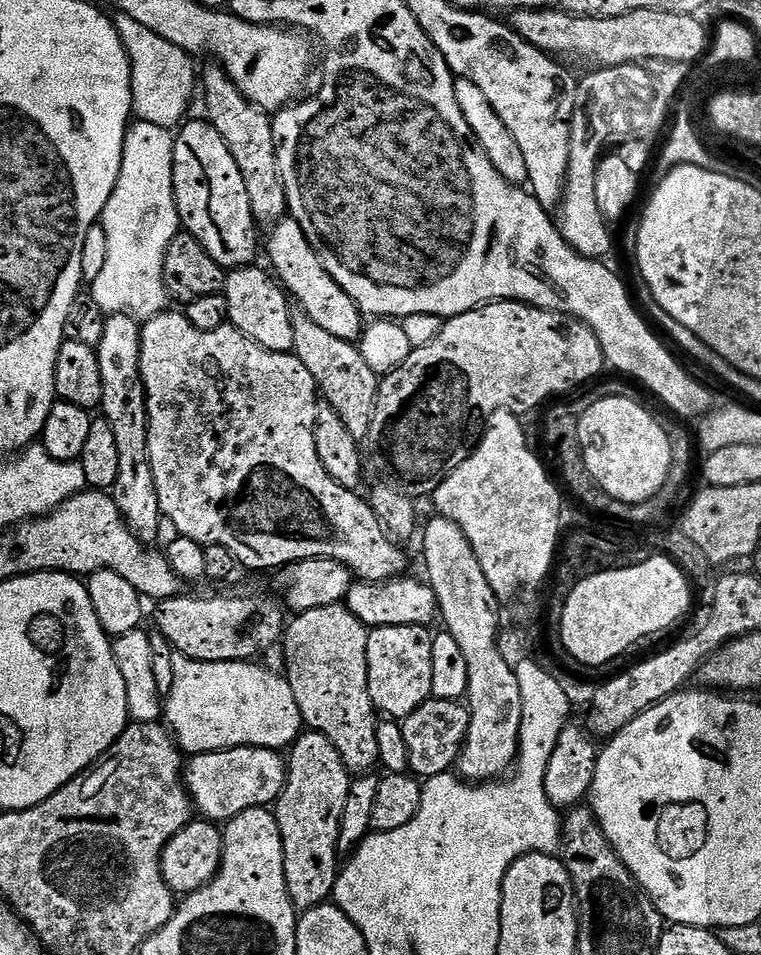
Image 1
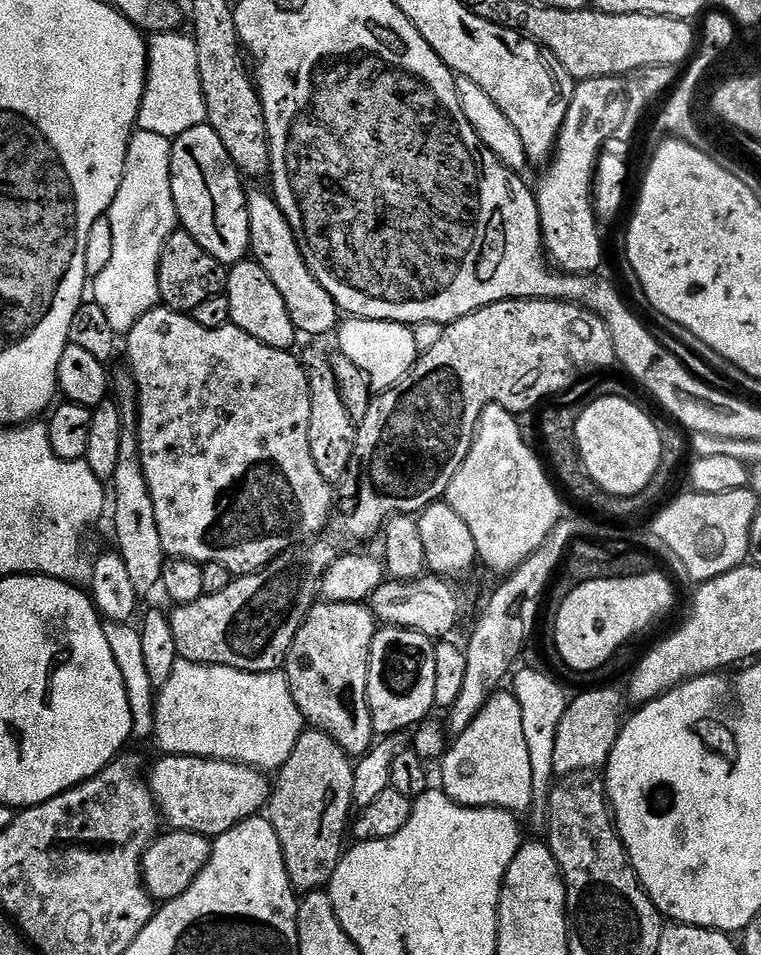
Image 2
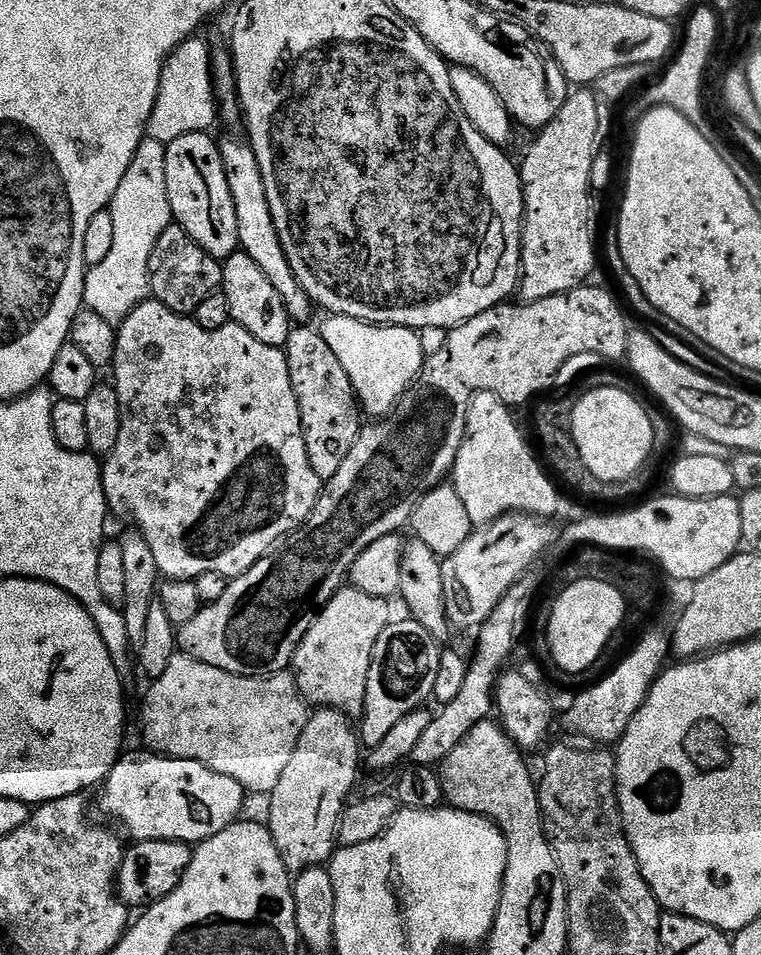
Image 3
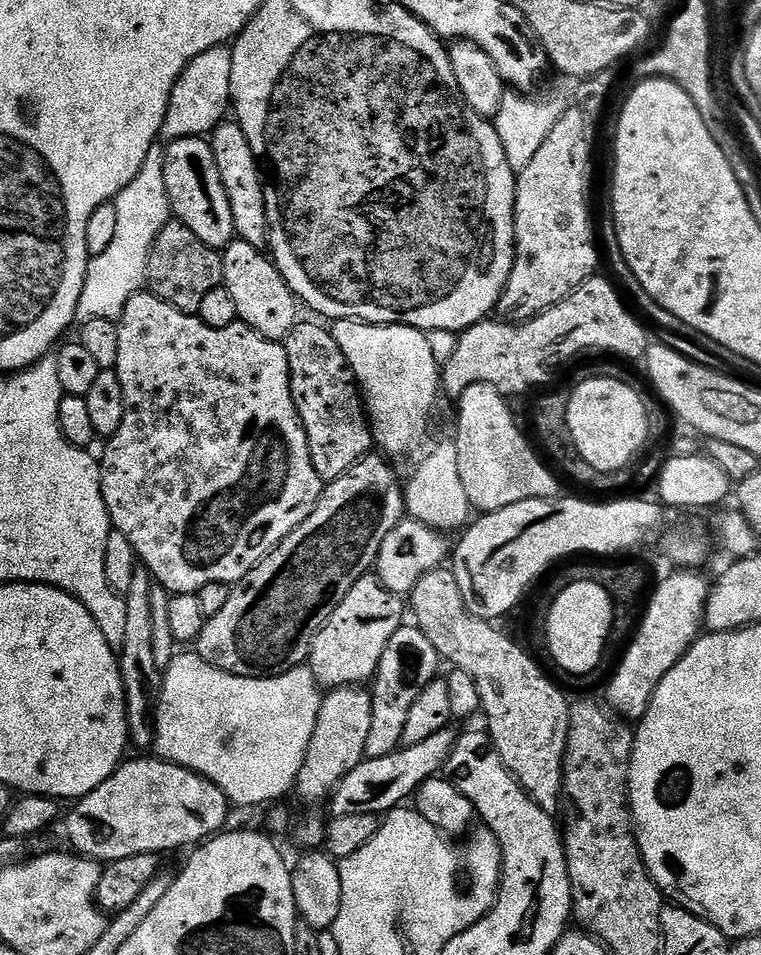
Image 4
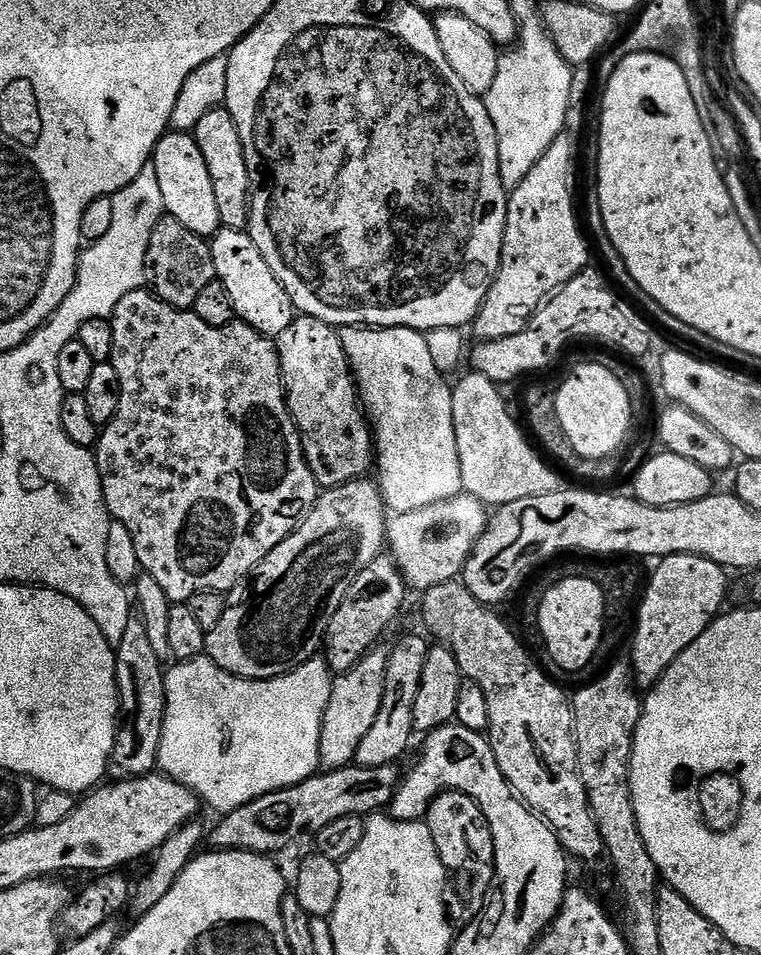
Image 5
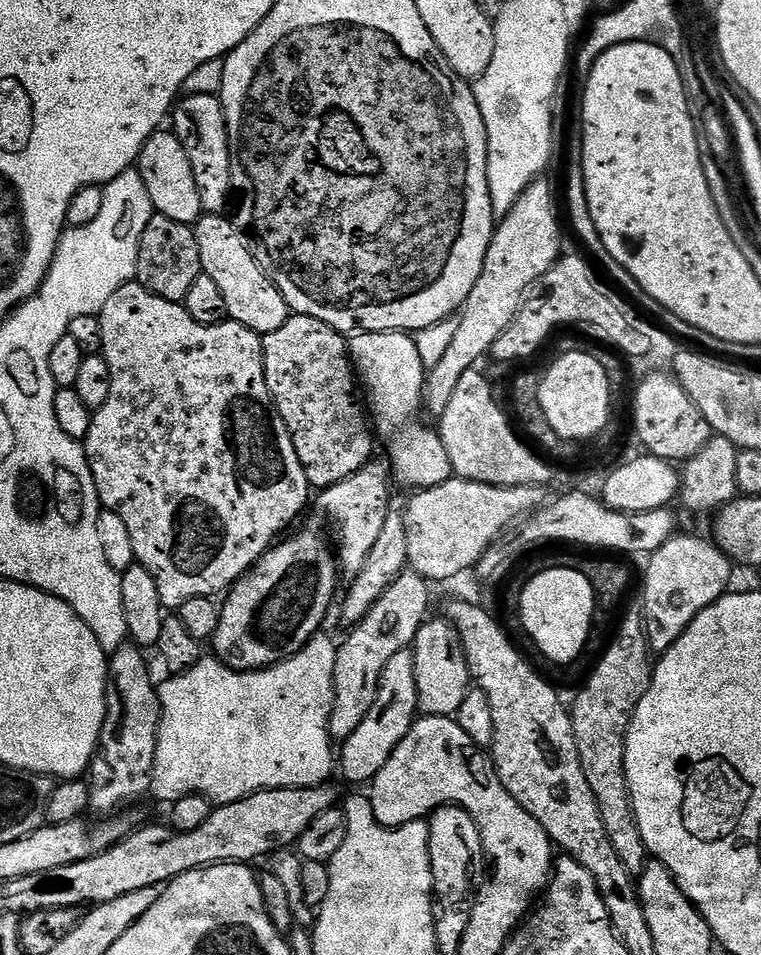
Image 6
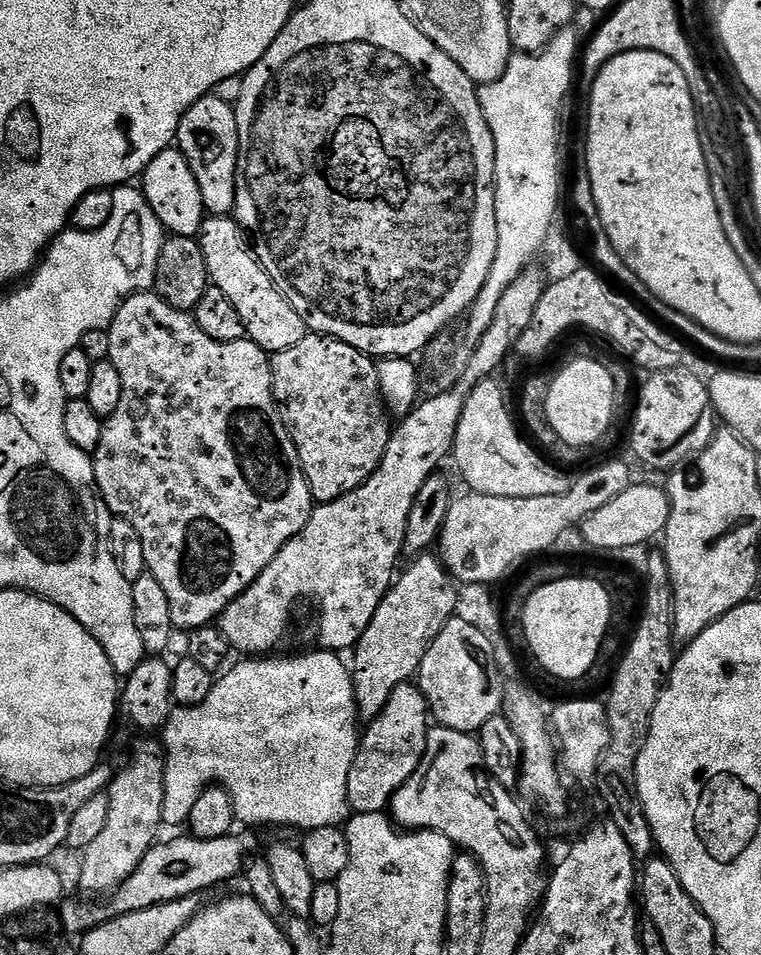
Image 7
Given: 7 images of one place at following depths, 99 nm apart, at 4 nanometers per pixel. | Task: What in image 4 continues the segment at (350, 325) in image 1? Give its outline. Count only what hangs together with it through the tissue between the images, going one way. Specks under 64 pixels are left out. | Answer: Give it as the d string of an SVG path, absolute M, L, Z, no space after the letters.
M235 122L217 124L210 133L210 143L220 181L230 204L230 214L234 218L236 236L250 242L255 248L263 249L266 244L264 181L254 158L254 150L250 150L250 142L246 142L246 134L242 134L239 124Z

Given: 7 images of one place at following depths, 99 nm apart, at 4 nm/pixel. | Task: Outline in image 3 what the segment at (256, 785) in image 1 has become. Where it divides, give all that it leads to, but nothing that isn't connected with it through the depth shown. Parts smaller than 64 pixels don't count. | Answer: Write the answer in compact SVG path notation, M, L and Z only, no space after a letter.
M143 751L121 755L99 789L101 810L117 820L133 841L169 840L195 846L235 824L243 813L246 793L234 778L226 778L202 762Z

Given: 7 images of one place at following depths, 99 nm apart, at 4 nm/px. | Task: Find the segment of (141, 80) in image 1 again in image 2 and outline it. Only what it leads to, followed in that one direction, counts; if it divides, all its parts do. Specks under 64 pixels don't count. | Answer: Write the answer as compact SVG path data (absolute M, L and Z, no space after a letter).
M183 31L161 32L147 41L148 77L144 82L144 97L136 119L138 128L162 134L170 141L205 123L206 98L202 98L202 78L198 78L198 50L195 39Z

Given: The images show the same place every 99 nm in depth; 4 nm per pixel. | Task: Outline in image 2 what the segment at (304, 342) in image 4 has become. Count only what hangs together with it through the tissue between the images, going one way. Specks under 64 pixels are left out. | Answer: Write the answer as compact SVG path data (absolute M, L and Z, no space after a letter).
M320 352L303 353L302 363L308 376L308 393L310 394L310 430L308 431L310 454L314 454L314 466L318 466L318 474L322 474L322 478L326 478L330 482L340 482L348 474L348 467L352 461L354 446L356 445L358 424L352 419L352 415L348 413L342 402L342 396L332 373L331 363L326 359L326 356L324 360L324 356Z

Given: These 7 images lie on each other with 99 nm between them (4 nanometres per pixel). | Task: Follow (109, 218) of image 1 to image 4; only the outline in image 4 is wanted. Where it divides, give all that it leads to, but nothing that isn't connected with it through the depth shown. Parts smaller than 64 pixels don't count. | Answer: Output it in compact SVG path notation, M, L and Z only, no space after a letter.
M159 147L150 150L148 160L142 162L142 170L138 170L136 177L117 194L114 203L117 213L114 238L104 252L93 255L88 262L78 307L79 315L84 318L93 316L115 321L128 299L145 287L150 246L170 219L170 201L164 182L164 153Z

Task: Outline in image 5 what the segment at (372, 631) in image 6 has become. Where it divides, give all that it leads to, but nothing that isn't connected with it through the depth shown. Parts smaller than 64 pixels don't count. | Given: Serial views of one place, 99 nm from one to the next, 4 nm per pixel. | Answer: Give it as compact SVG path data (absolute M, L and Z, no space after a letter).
M380 646L373 648L353 668L339 673L333 679L330 702L322 718L321 769L349 767L355 761L358 742L362 742L362 738L370 734L370 726L374 726L374 718L378 718L378 710L382 710L382 694L388 665L388 652L382 649Z

